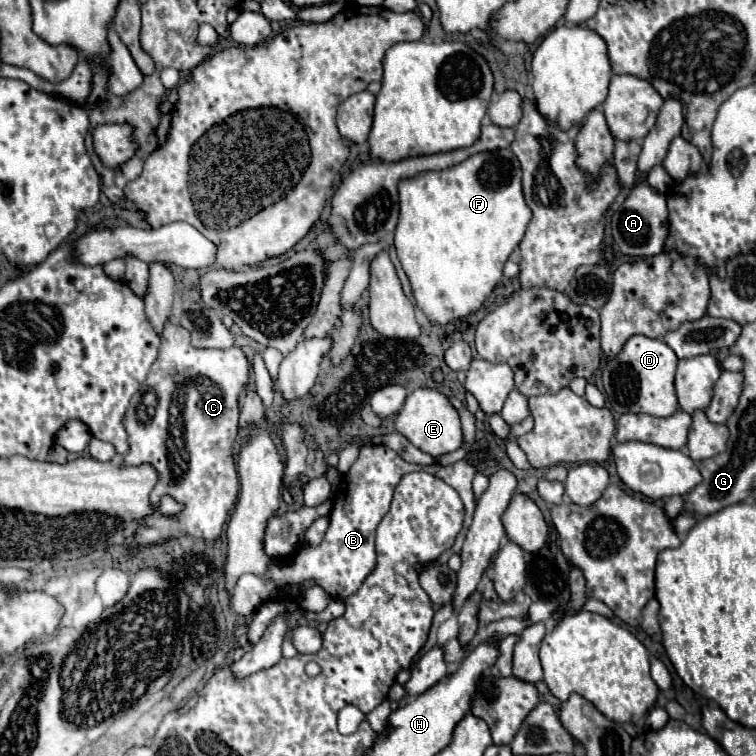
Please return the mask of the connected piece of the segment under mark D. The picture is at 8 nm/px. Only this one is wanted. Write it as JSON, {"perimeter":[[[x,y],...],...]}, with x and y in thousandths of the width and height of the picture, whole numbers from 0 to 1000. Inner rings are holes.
{"perimeter":[[[837,443],[813,472],[800,475],[795,491],[798,515],[808,541],[816,544],[819,549],[824,546],[858,546],[864,552],[890,549],[898,541],[890,512],[896,478],[898,475],[890,467],[890,462],[874,448]]]}

